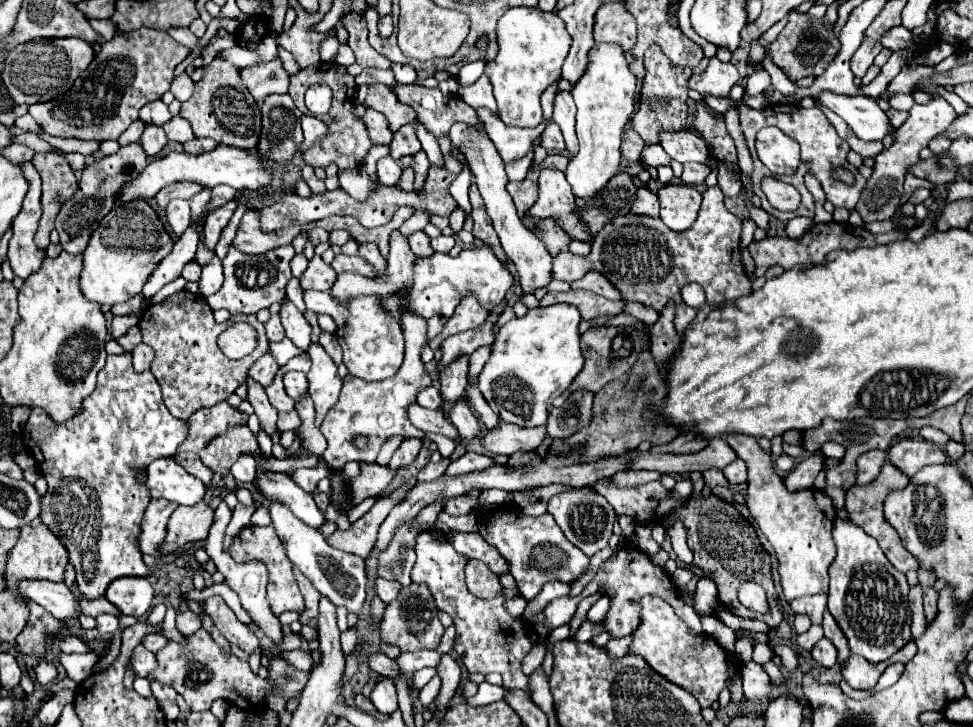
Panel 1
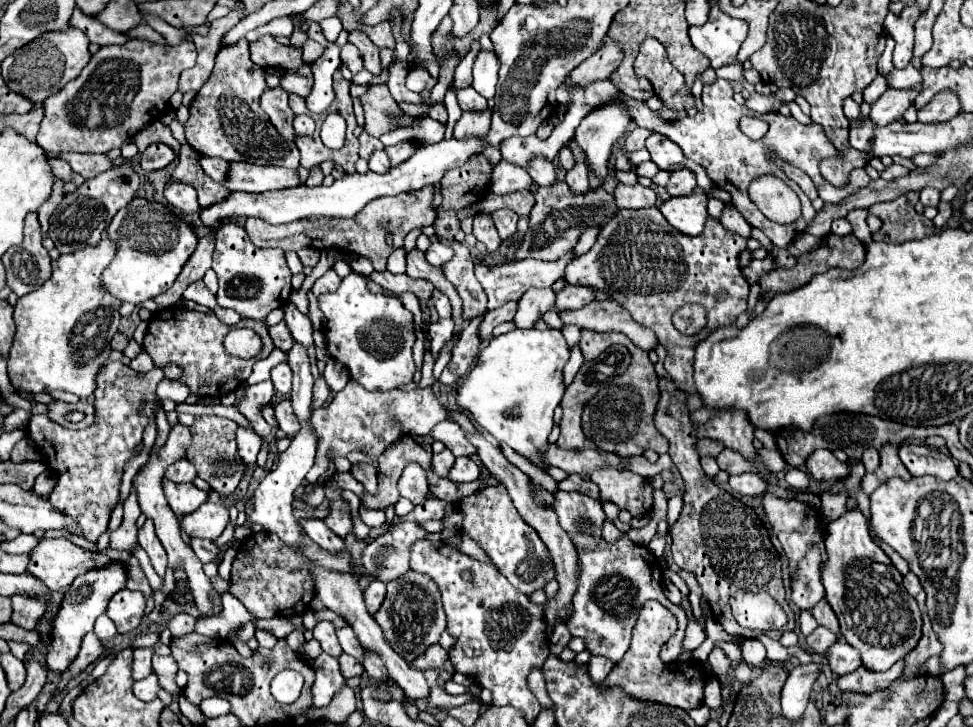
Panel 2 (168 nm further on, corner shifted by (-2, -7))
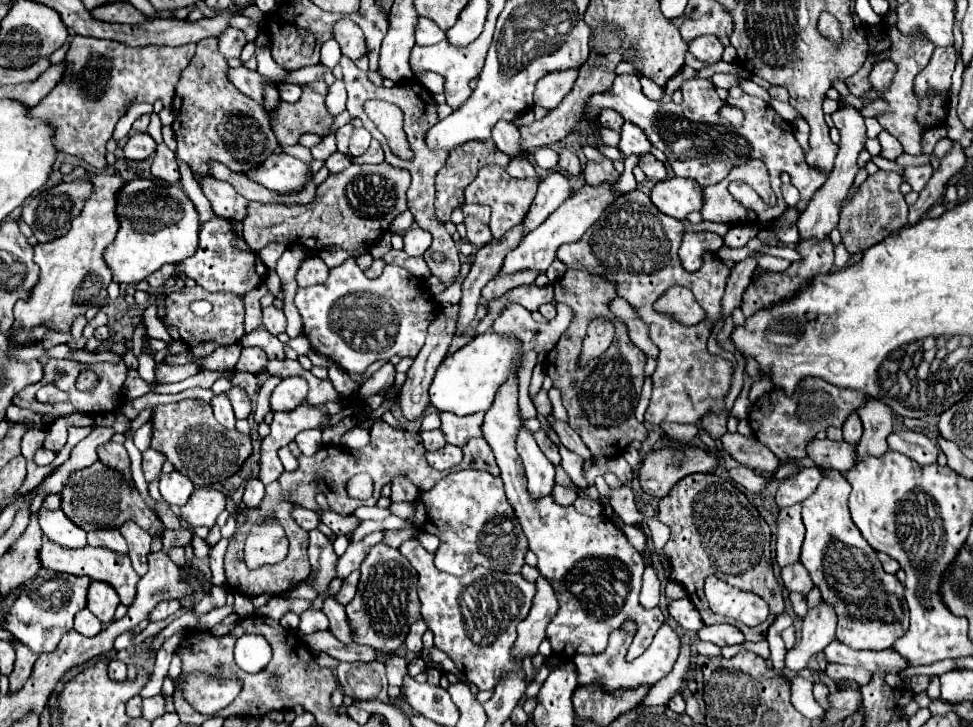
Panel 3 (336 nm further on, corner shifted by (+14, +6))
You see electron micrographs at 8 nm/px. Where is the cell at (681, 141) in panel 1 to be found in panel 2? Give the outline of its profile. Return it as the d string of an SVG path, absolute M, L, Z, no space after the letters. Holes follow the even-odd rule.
M652 133L646 139L646 149L650 151L652 161L660 167L660 169L668 169L670 165L676 165L684 159L684 155L680 153L680 147L676 147L676 143L672 143L668 137L664 135L656 135Z

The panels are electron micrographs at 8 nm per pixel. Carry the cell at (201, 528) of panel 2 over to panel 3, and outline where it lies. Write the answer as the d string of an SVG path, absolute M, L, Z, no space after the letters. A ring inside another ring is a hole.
M196 488L192 492L192 498L180 508L182 518L192 526L214 526L218 514L224 510L226 498L218 490L208 490L208 488Z

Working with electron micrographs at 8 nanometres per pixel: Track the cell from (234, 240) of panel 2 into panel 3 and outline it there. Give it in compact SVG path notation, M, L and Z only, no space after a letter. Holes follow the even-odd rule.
M212 218L202 224L200 238L198 238L198 250L192 258L186 258L182 262L182 270L188 278L194 278L198 286L202 286L208 292L234 292L236 296L244 298L250 290L264 284L264 278L268 276L268 268L264 266L262 258L254 250L240 250L234 246L234 240L238 234L234 232L232 224L226 218Z

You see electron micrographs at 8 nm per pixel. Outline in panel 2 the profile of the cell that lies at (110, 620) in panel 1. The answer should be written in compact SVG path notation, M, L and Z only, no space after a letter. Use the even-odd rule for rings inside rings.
M100 615L100 617L96 619L94 633L96 633L98 639L102 639L102 641L110 641L110 639L116 635L116 627L114 627L114 623L112 623L106 615Z

